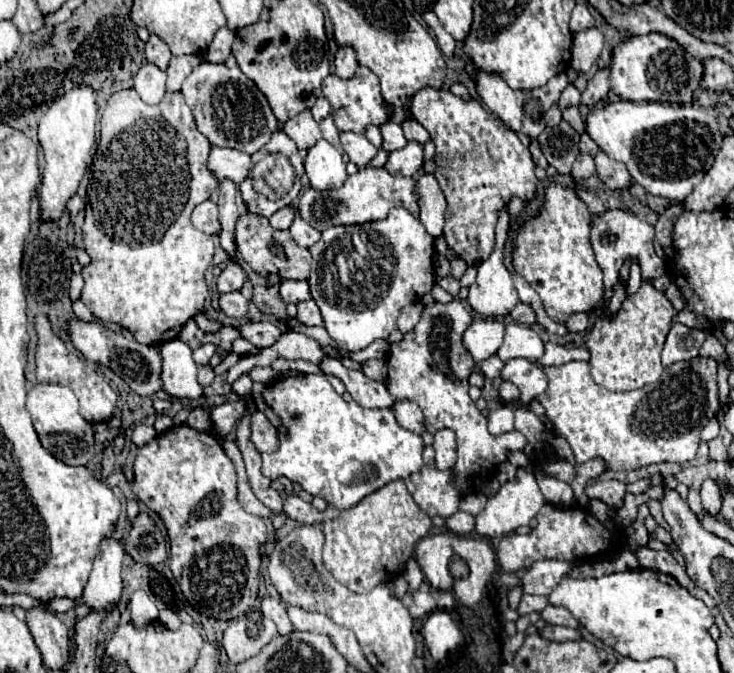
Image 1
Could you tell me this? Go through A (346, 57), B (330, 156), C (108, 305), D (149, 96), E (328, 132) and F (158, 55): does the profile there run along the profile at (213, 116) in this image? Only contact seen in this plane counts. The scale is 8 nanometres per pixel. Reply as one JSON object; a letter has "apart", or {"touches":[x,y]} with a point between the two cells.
{"A":"apart","B":"apart","C":{"touches":[194,119]},"D":"apart","E":"apart","F":"apart"}

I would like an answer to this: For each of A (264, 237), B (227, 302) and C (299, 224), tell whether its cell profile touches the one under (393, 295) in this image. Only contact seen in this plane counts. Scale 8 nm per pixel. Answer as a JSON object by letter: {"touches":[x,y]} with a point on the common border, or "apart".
{"A":{"touches":[310,262]},"B":"apart","C":{"touches":[316,241]}}

